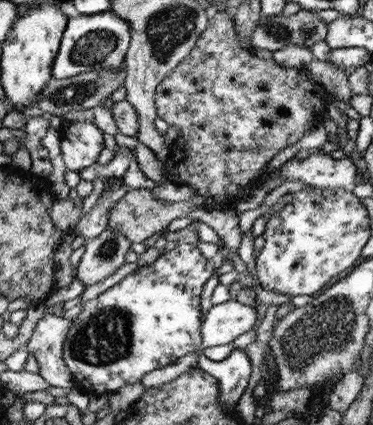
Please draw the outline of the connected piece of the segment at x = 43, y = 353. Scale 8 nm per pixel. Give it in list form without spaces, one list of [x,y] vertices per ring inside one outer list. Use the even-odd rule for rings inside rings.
[[[48,310],[38,321],[27,351],[39,364],[40,376],[58,388],[74,387],[73,376],[63,359],[63,346],[74,319],[57,316]]]

